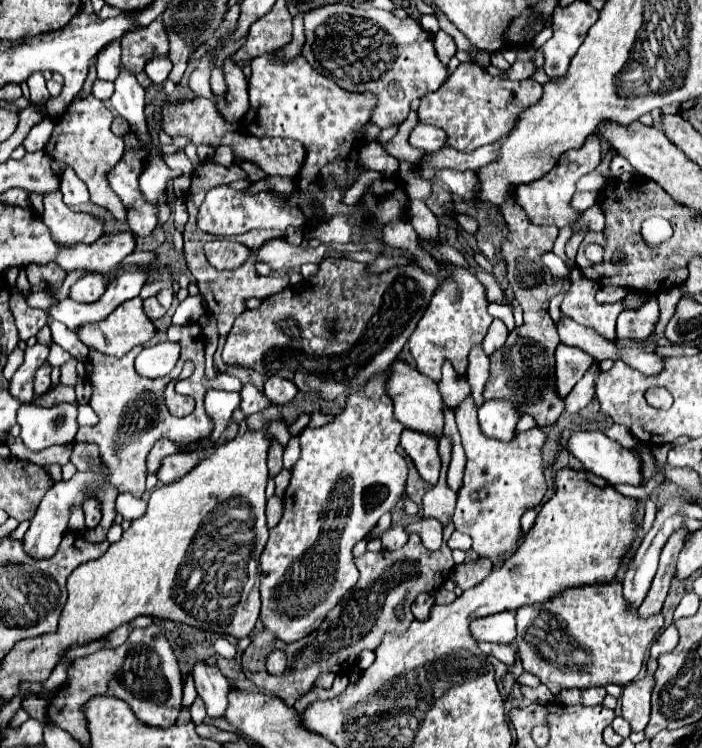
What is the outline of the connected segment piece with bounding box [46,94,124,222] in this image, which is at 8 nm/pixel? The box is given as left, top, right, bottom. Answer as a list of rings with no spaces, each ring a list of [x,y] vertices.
[[[92,94],[86,98],[76,96],[68,106],[68,110],[54,120],[54,130],[46,144],[46,154],[70,164],[76,176],[88,186],[92,202],[108,208],[118,222],[124,222],[124,206],[120,204],[120,198],[112,192],[106,180],[106,172],[114,168],[114,164],[122,158],[124,152],[124,140],[112,134],[110,130],[112,120],[114,114],[104,106],[104,102],[96,100]]]

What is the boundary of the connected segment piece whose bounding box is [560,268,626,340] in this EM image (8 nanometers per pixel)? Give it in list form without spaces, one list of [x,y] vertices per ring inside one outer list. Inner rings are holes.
[[[575,268],[570,275],[571,286],[566,292],[560,310],[564,316],[576,320],[582,326],[594,328],[608,340],[616,338],[616,316],[626,310],[622,302],[614,304],[598,304],[596,302],[596,282],[587,279]]]

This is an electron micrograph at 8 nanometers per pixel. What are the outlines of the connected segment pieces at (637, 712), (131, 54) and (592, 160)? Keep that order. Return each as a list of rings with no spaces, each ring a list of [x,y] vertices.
[[[646,674],[644,678],[626,684],[622,690],[622,718],[630,724],[632,732],[644,730],[650,720],[650,696],[654,684],[654,674]]]
[[[156,18],[150,26],[128,32],[122,38],[122,66],[132,72],[142,72],[144,66],[156,58],[168,54],[168,36],[164,22]]]
[[[590,136],[588,142],[584,142],[582,148],[572,150],[572,152],[566,152],[558,160],[558,164],[548,174],[544,174],[540,180],[534,180],[530,184],[524,184],[522,188],[518,186],[516,192],[514,192],[514,198],[524,206],[526,214],[530,216],[530,220],[534,224],[540,224],[540,226],[554,224],[558,228],[564,228],[564,226],[572,224],[574,220],[578,220],[580,214],[582,214],[582,212],[578,212],[578,210],[574,210],[570,206],[570,200],[572,200],[574,192],[576,192],[576,182],[584,174],[588,174],[590,170],[594,170],[600,164],[600,160],[602,160],[600,158],[600,140],[598,140],[598,136]]]

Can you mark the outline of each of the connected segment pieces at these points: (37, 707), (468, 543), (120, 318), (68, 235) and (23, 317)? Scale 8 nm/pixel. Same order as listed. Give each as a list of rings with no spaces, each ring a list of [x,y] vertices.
[[[30,696],[28,700],[22,702],[22,708],[26,708],[26,710],[30,712],[30,716],[32,716],[34,720],[40,720],[40,722],[44,722],[46,706],[48,706],[48,700],[38,698],[38,696]]]
[[[456,530],[456,532],[450,536],[448,546],[450,546],[450,550],[464,550],[464,552],[468,552],[468,550],[472,548],[472,538],[470,538],[470,536],[464,536],[462,532]]]
[[[132,298],[132,300],[126,300],[124,304],[120,304],[110,316],[106,316],[104,320],[96,322],[96,324],[82,324],[76,334],[78,338],[88,346],[88,348],[96,348],[98,352],[102,354],[108,354],[108,356],[124,356],[126,352],[130,352],[134,346],[138,344],[146,344],[152,336],[154,336],[154,324],[152,320],[144,314],[142,310],[142,302],[138,298]]]
[[[62,192],[44,196],[44,224],[58,244],[92,244],[102,234],[102,222],[90,214],[72,212],[62,202]]]
[[[12,294],[12,298],[10,298],[10,308],[12,308],[12,314],[14,314],[14,318],[16,318],[18,336],[20,336],[20,340],[24,340],[24,342],[26,342],[28,338],[36,336],[38,330],[48,324],[48,312],[30,308],[20,294]]]

